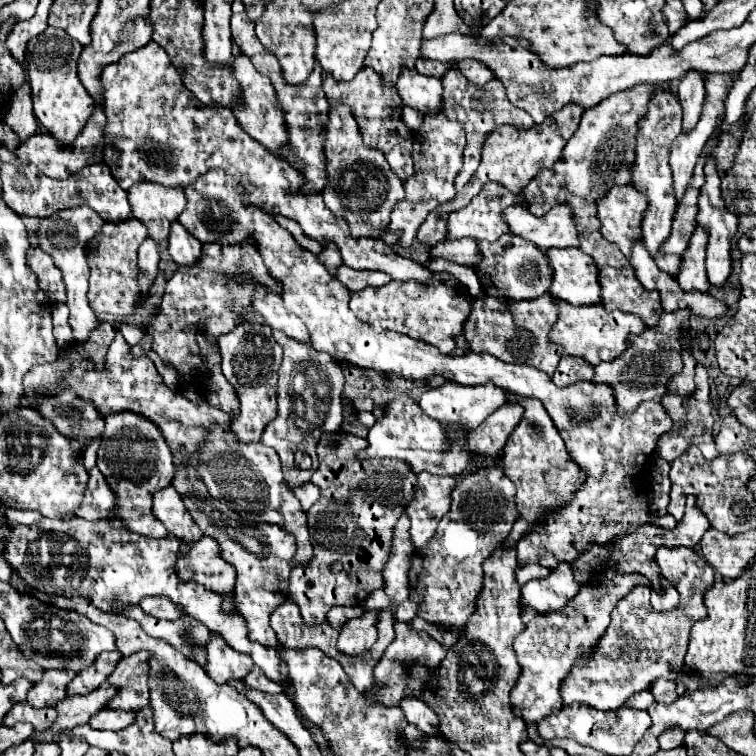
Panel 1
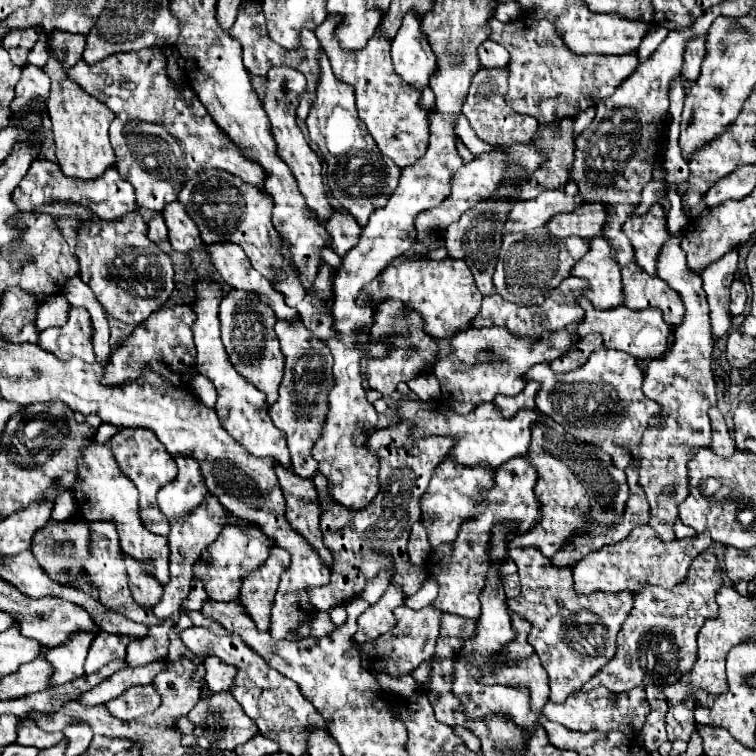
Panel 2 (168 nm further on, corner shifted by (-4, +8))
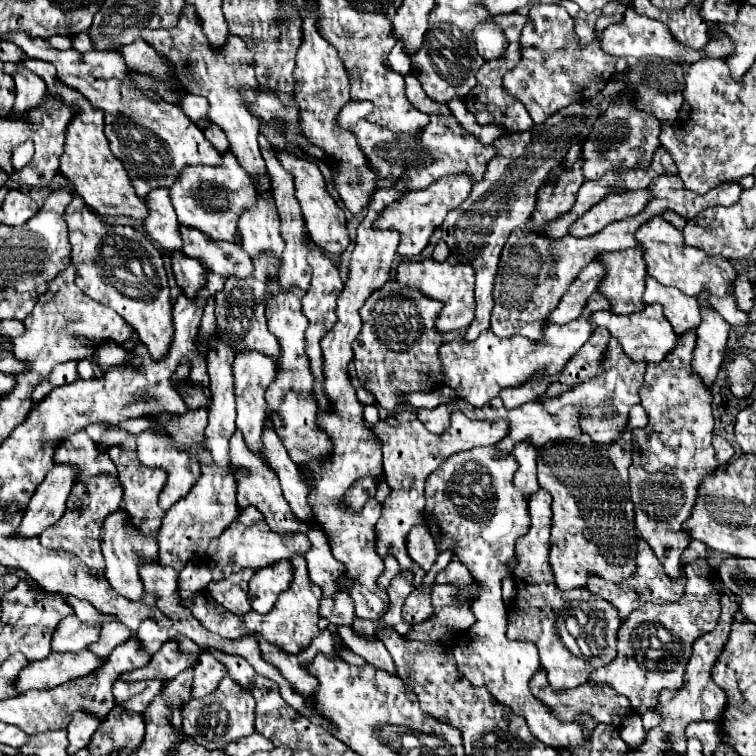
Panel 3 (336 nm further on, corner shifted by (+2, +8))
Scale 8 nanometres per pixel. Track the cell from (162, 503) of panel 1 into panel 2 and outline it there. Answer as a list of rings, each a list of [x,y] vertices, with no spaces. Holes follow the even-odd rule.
[[[174,456],[178,464],[178,476],[158,492],[158,506],[166,518],[182,518],[190,514],[204,500],[208,488],[200,474],[198,460],[186,456]]]

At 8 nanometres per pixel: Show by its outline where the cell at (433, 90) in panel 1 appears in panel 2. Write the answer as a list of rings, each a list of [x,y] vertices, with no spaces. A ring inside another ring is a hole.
[[[416,12],[404,16],[402,26],[392,40],[392,62],[400,78],[416,88],[428,86],[430,76],[436,72],[436,56],[420,30]]]

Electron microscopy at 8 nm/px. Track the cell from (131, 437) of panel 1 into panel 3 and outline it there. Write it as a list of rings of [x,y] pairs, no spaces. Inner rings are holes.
[[[110,446],[108,454],[110,454],[112,462],[118,466],[118,478],[124,488],[122,504],[124,504],[124,508],[128,508],[128,514],[132,516],[134,526],[146,536],[156,534],[156,530],[160,528],[160,520],[164,518],[164,510],[158,506],[158,494],[162,492],[162,488],[166,484],[166,470],[144,466],[140,460],[136,460],[136,450],[128,452],[134,456],[132,460],[126,460],[126,454],[122,454],[120,446]]]

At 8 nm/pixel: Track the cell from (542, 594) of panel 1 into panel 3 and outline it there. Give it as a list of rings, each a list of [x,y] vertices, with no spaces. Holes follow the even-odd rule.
[[[636,538],[636,572],[622,580],[620,584],[612,584],[612,582],[606,582],[604,578],[600,576],[594,576],[594,574],[588,574],[588,584],[586,588],[592,592],[592,594],[598,594],[602,596],[604,600],[608,600],[610,604],[614,604],[618,610],[620,610],[620,616],[622,620],[628,618],[630,612],[634,612],[636,608],[640,608],[642,604],[646,602],[656,602],[656,604],[666,604],[666,602],[676,602],[682,594],[684,594],[684,586],[686,586],[686,576],[682,572],[680,578],[670,578],[666,572],[664,572],[664,566],[662,562],[658,560],[658,556],[650,550],[648,542],[644,538]]]

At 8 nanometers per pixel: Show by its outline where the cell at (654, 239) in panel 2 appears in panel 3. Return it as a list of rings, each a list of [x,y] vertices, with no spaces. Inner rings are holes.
[[[654,216],[646,220],[638,230],[636,230],[636,242],[638,248],[644,250],[644,262],[648,268],[648,274],[656,278],[664,286],[674,286],[688,296],[696,296],[698,292],[706,290],[710,294],[710,304],[724,316],[726,322],[732,326],[742,326],[748,324],[748,314],[740,312],[736,308],[736,300],[732,296],[732,280],[736,278],[736,270],[732,264],[722,258],[722,256],[708,256],[706,252],[700,252],[698,248],[688,248],[684,246],[682,232],[678,232],[672,224],[662,220],[660,216]]]

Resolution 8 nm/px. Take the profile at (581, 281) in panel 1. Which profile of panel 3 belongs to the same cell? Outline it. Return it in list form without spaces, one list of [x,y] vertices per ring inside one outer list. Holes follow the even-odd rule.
[[[626,248],[620,252],[602,252],[594,258],[606,276],[600,280],[598,290],[610,302],[610,312],[632,314],[644,308],[644,278],[646,268],[640,248]]]

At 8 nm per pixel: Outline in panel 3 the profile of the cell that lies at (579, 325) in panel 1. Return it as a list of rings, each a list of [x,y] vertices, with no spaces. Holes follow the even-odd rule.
[[[650,304],[642,312],[634,312],[634,314],[626,314],[626,316],[618,316],[618,314],[600,310],[600,312],[594,312],[590,316],[590,322],[594,326],[606,328],[610,332],[610,336],[620,342],[624,354],[636,362],[660,362],[660,360],[664,360],[664,356],[674,348],[676,338],[678,338],[672,330],[670,322],[666,320],[660,304]]]

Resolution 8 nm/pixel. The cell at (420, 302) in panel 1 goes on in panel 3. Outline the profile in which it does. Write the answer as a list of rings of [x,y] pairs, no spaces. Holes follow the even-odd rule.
[[[454,256],[446,258],[444,262],[434,262],[432,258],[426,260],[400,260],[396,266],[396,274],[394,280],[400,286],[408,286],[408,288],[418,288],[424,296],[428,296],[430,300],[438,300],[442,302],[442,312],[436,318],[436,330],[438,332],[454,332],[454,330],[462,330],[468,328],[474,320],[474,272],[472,268],[468,268],[468,264],[460,264]]]

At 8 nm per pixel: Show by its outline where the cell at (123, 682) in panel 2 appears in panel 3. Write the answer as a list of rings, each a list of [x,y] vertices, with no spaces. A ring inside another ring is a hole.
[[[168,640],[160,648],[160,652],[156,652],[150,658],[150,662],[144,668],[126,672],[126,674],[120,676],[120,680],[124,680],[124,682],[132,682],[132,680],[170,680],[192,664],[196,664],[196,660],[188,660],[188,656],[184,656],[176,648],[176,642]]]

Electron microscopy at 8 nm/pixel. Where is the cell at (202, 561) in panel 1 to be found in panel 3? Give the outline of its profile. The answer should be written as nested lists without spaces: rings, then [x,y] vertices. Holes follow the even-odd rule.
[[[248,506],[240,512],[236,522],[232,526],[228,526],[220,538],[210,542],[206,558],[208,558],[208,568],[214,576],[214,580],[222,580],[229,574],[240,571],[240,568],[256,570],[260,566],[268,566],[278,560],[286,560],[292,554],[304,554],[306,550],[308,550],[308,538],[304,534],[300,534],[300,532],[284,534],[284,536],[276,534],[268,528],[264,514],[258,508]]]

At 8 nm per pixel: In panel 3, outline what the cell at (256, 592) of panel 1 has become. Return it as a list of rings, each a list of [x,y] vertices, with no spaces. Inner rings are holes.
[[[280,560],[278,564],[256,570],[248,590],[252,610],[256,610],[258,614],[270,612],[278,594],[288,588],[290,578],[292,578],[292,568],[288,560]]]

